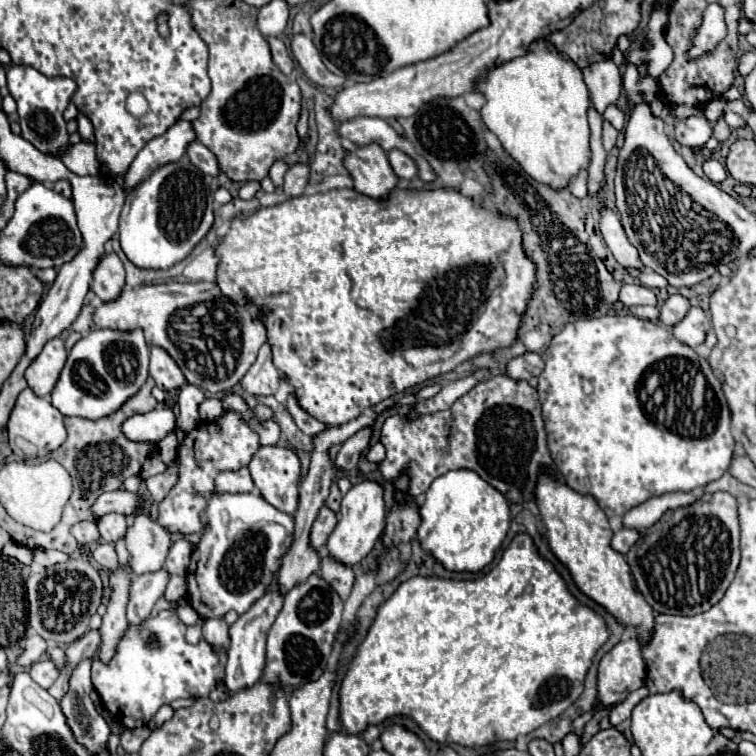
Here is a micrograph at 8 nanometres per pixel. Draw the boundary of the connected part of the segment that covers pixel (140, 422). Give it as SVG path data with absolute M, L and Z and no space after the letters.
M155 407L149 413L137 413L125 419L121 429L129 441L147 441L155 445L175 429L175 415L167 407Z

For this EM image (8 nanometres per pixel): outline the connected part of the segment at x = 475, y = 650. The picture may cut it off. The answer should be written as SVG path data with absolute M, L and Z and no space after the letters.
M517 533L507 549L503 551L501 561L485 573L481 579L441 579L441 577L411 577L405 583L397 587L397 591L379 607L377 619L371 623L367 637L363 639L357 655L347 667L347 675L341 683L339 691L339 703L341 703L341 723L347 733L359 735L369 723L379 725L383 719L393 717L393 715L409 715L413 717L423 731L433 739L433 741L455 741L465 747L481 747L489 745L495 739L503 741L515 741L517 735L529 735L533 729L541 727L549 719L557 717L563 713L569 705L575 703L575 699L583 693L583 681L589 671L589 665L597 653L597 649L609 639L609 629L605 619L593 611L591 607L583 605L577 601L577 597L567 589L567 583L563 577L555 571L555 567L543 559L533 543L533 539L527 533Z

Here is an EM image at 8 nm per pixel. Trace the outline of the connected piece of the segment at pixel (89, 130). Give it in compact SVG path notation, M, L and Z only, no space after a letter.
M79 113L79 115L77 115L77 123L79 123L81 139L85 139L85 141L93 141L93 125L91 125L91 121L89 121L83 113Z

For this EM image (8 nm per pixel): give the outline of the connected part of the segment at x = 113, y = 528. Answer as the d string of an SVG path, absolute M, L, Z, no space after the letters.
M107 513L107 515L103 515L103 517L97 519L97 527L99 527L99 533L101 533L103 541L115 543L119 537L125 535L127 521L125 521L125 515Z

